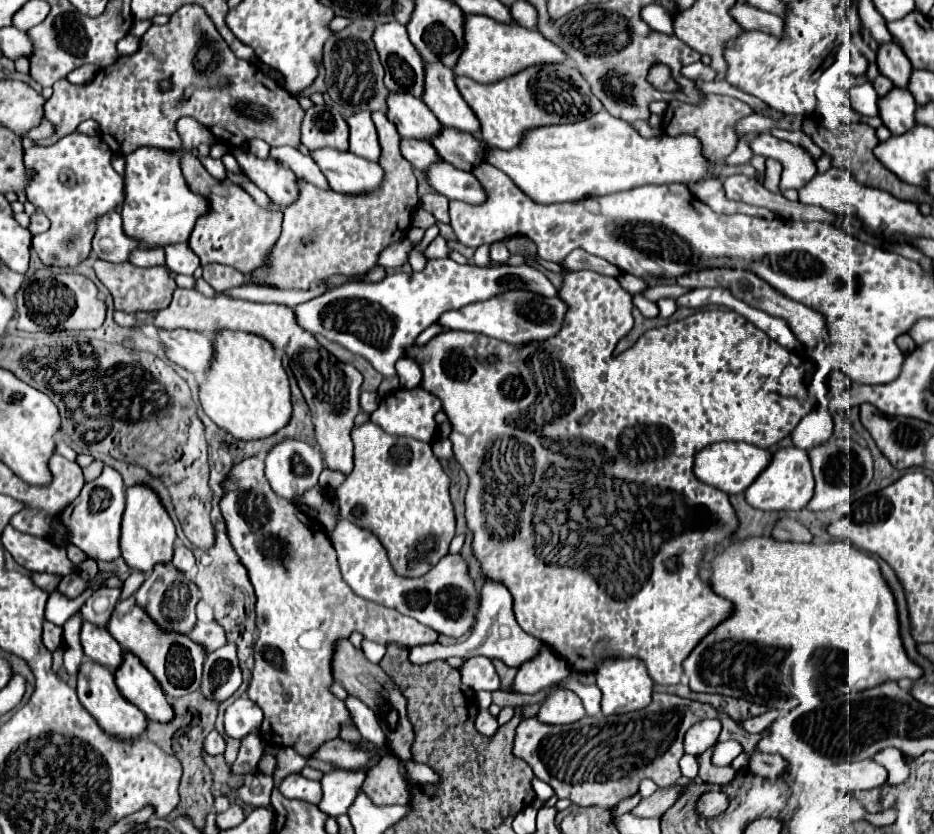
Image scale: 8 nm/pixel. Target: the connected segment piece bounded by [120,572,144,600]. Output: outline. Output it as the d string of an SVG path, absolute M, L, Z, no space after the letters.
M132 572L126 580L124 580L124 584L122 584L122 600L126 600L126 598L130 598L132 594L136 594L136 590L138 590L138 586L144 582L144 574L140 574L140 572Z

